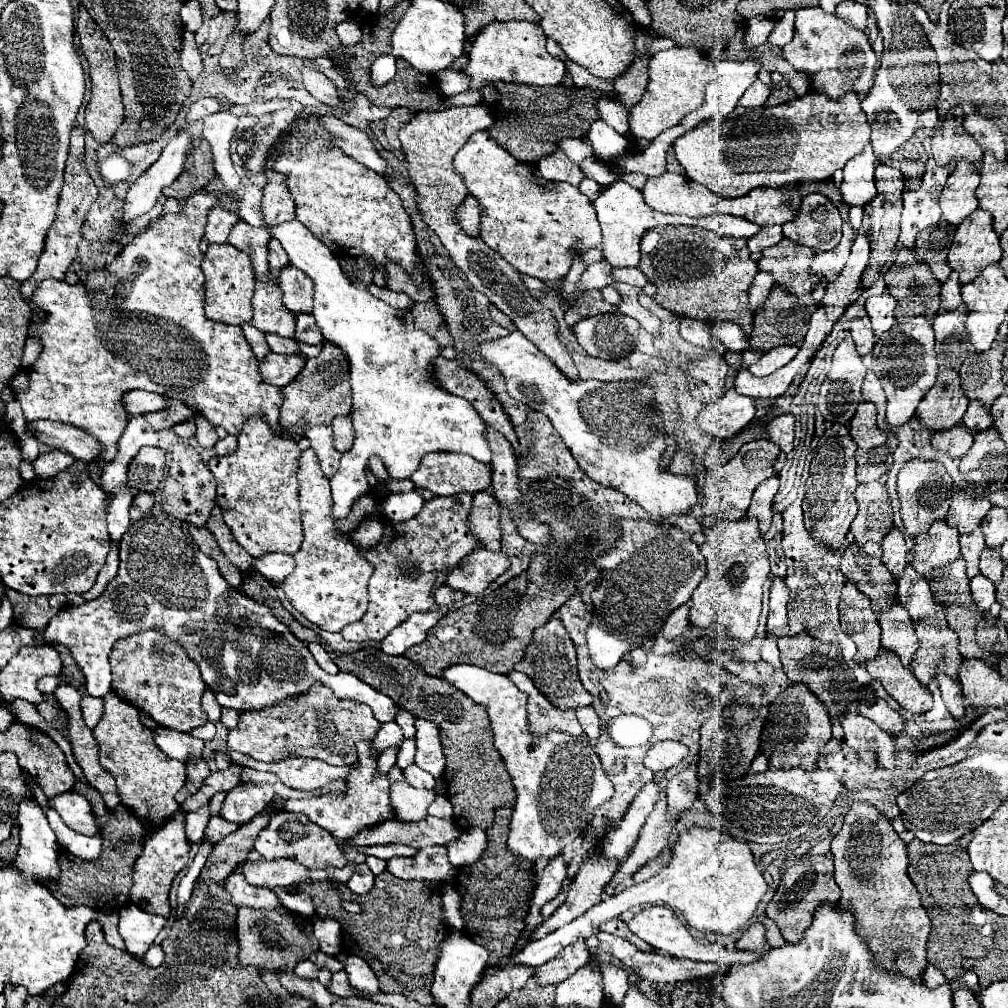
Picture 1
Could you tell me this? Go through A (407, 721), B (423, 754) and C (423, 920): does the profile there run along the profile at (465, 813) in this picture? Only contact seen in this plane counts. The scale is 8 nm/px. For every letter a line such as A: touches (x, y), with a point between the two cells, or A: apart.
A: touches (409, 711)
B: touches (439, 742)
C: apart

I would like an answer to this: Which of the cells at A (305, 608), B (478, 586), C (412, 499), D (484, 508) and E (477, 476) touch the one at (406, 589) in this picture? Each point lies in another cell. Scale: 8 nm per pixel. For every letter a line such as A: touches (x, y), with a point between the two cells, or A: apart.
A: touches (366, 587)
B: touches (458, 562)
C: touches (402, 520)
D: touches (468, 524)
E: touches (454, 494)

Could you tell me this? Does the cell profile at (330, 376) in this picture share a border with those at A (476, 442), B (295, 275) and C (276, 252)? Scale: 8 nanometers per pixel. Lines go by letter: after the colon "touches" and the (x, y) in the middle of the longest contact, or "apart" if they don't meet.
A: touches (348, 374)
B: apart
C: apart

